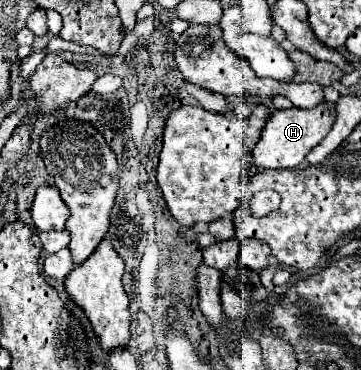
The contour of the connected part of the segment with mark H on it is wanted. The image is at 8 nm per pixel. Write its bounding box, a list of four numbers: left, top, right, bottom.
[247,103,335,173]

